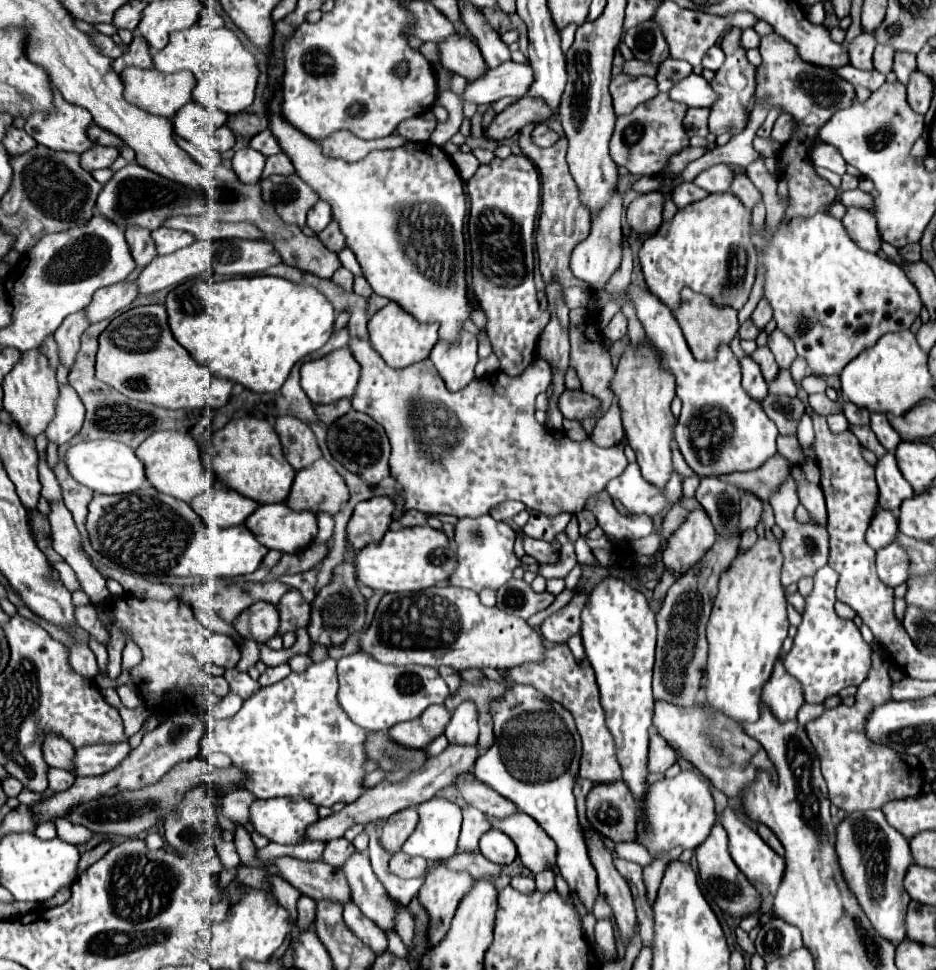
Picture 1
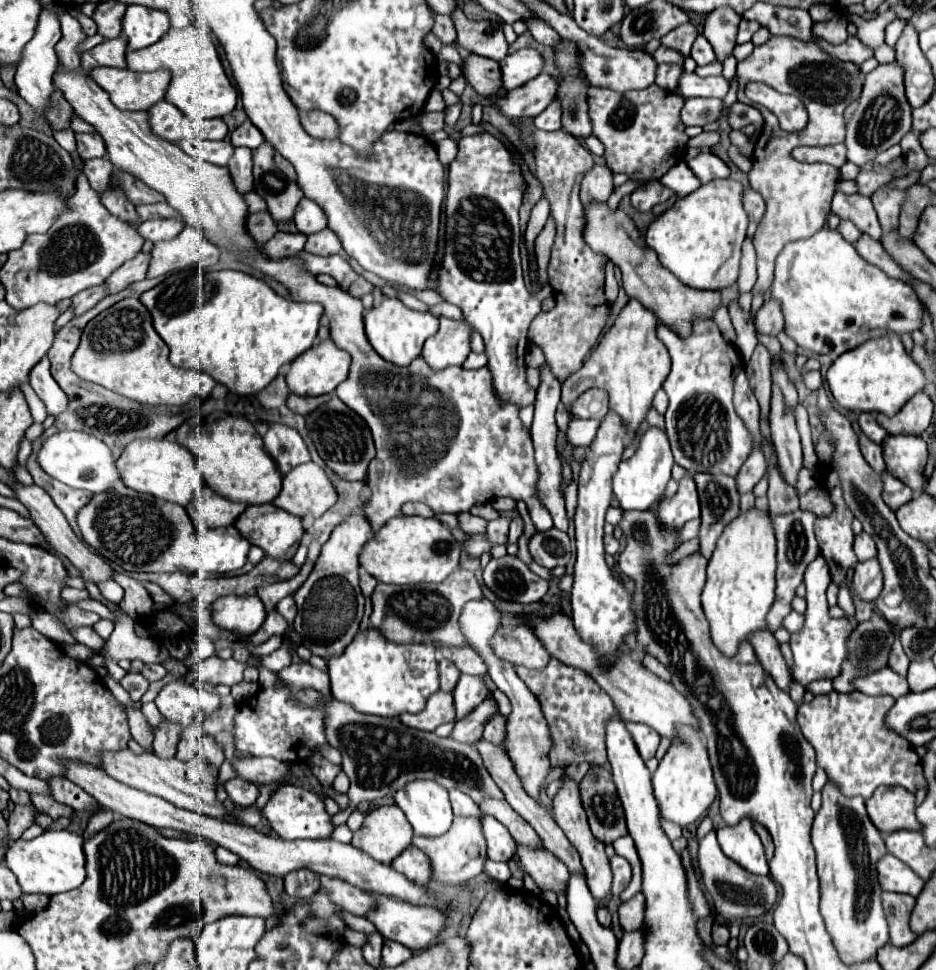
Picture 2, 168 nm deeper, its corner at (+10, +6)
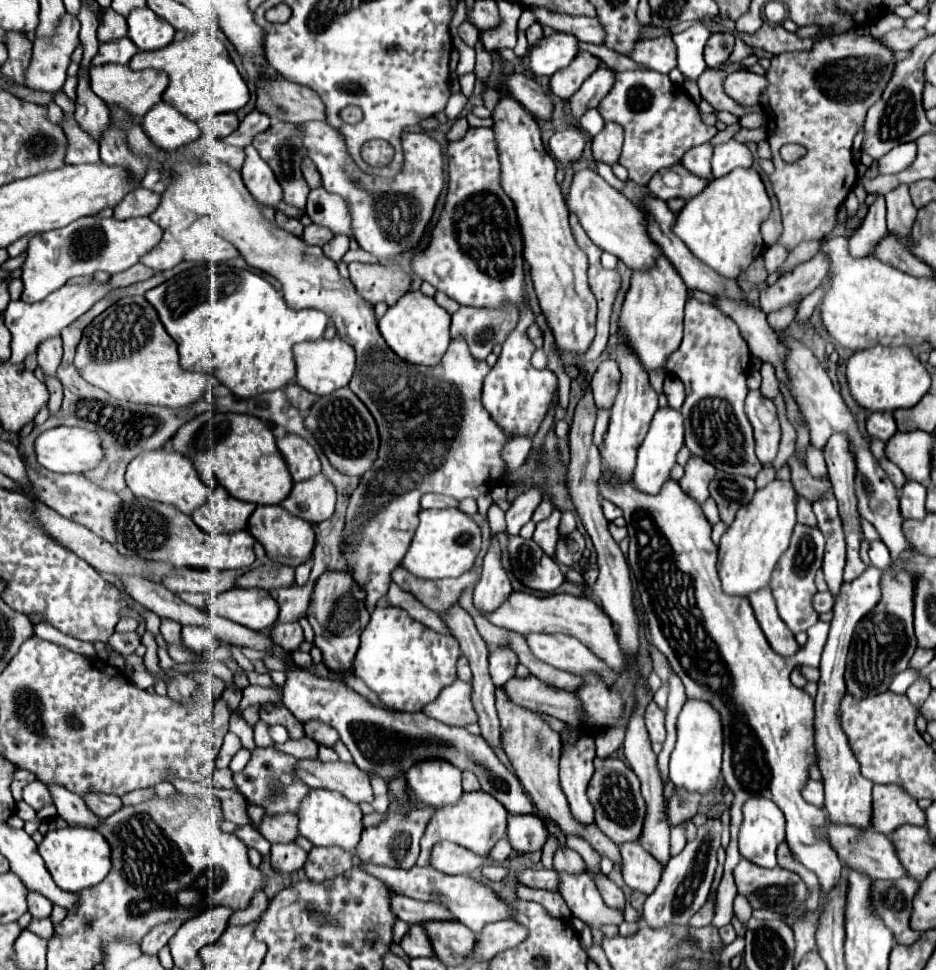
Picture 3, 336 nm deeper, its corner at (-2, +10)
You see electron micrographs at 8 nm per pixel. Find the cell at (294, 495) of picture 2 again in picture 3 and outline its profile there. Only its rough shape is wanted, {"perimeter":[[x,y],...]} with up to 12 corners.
{"perimeter":[[320,473],[294,483],[280,503],[318,525],[332,517],[336,489]]}

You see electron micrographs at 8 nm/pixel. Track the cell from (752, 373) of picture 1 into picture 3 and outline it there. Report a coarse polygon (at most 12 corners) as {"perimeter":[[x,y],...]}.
{"perimeter":[[750,391],[744,409],[758,459],[774,461],[780,443],[776,405]]}

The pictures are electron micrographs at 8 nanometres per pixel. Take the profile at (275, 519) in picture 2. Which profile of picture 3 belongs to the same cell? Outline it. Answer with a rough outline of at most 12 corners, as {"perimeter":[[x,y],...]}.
{"perimeter":[[256,507],[248,531],[266,555],[298,567],[314,549],[308,521]]}

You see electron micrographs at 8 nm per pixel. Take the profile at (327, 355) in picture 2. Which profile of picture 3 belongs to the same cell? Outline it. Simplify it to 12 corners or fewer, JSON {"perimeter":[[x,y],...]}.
{"perimeter":[[318,339],[292,347],[296,383],[330,395],[356,365],[352,345]]}

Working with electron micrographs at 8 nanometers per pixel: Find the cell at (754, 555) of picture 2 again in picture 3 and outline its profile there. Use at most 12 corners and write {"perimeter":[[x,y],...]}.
{"perimeter":[[792,481],[758,489],[718,543],[726,593],[768,587],[796,525]]}

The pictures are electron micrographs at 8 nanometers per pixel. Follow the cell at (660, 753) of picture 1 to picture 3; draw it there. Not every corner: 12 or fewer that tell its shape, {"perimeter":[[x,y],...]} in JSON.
{"perimeter":[[654,701],[646,707],[652,743],[666,737],[664,711]]}

